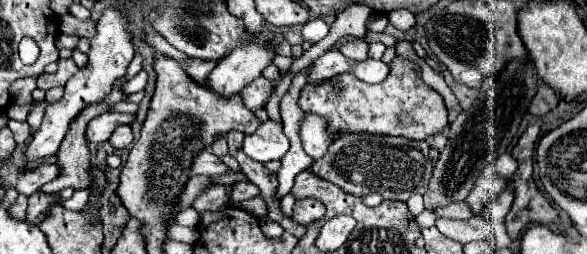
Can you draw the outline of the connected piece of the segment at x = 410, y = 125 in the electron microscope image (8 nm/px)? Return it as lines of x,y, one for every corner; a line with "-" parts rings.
401,57
393,59
389,77
379,85
367,85
351,73
343,73
319,87
303,89
299,107
305,113
317,113
331,119
331,127
339,127
339,133
373,131
377,135
401,135
421,141
449,125
443,97
421,79
421,69
415,63

